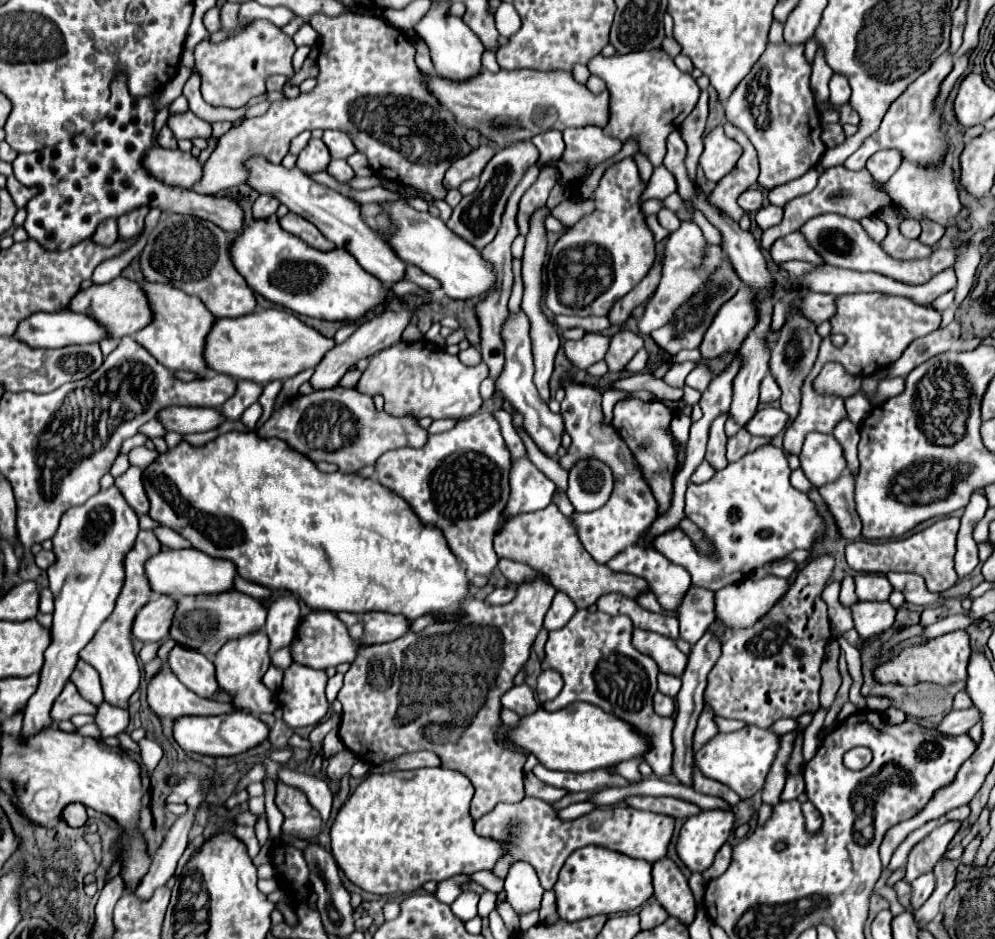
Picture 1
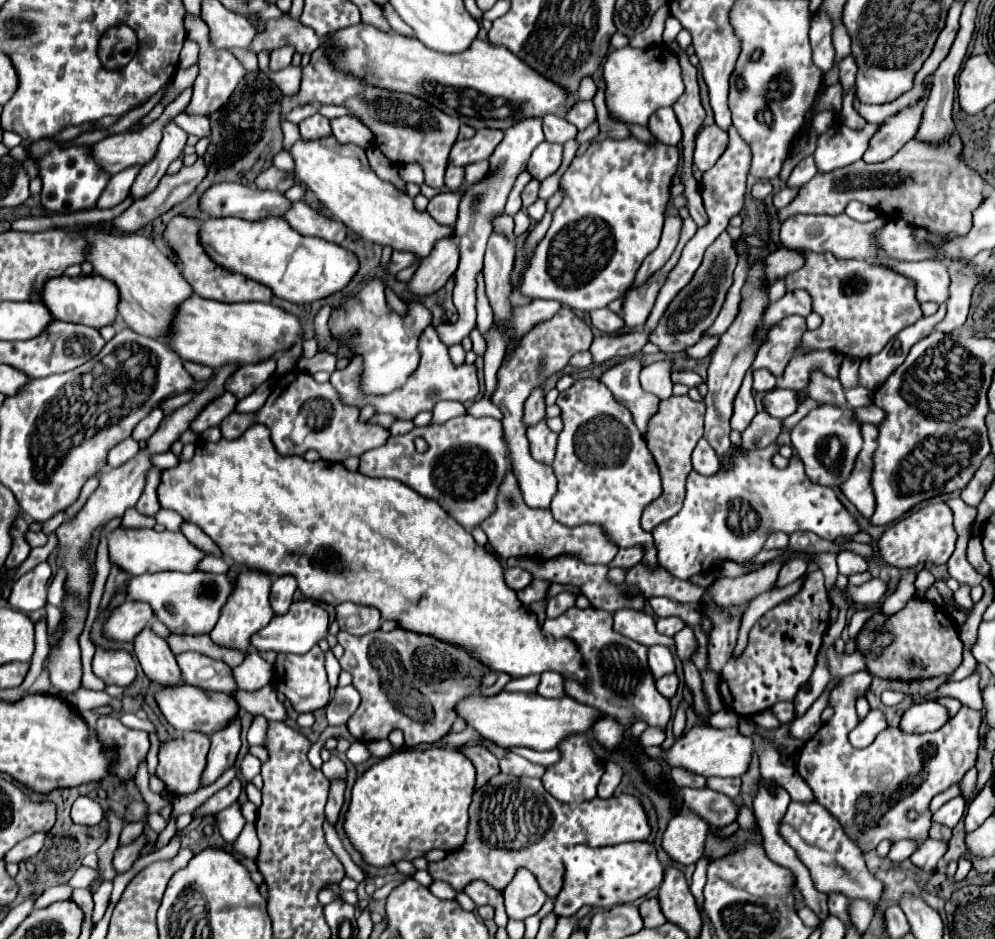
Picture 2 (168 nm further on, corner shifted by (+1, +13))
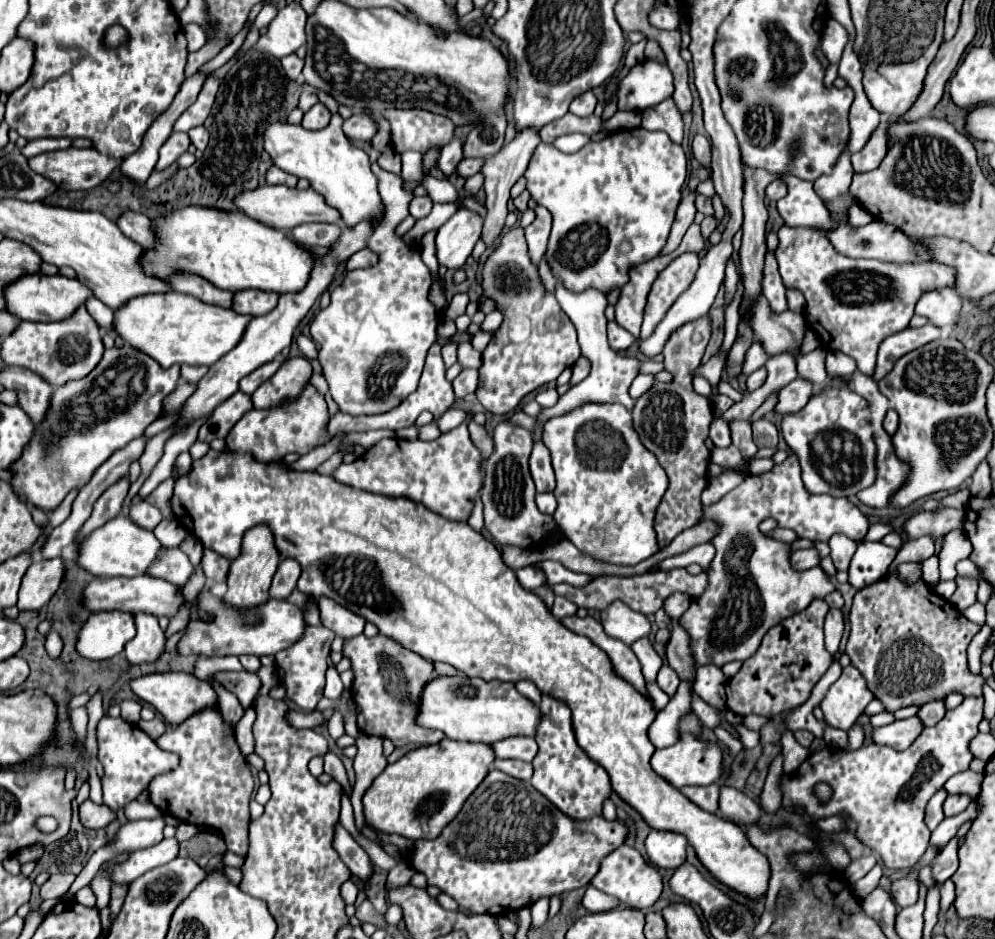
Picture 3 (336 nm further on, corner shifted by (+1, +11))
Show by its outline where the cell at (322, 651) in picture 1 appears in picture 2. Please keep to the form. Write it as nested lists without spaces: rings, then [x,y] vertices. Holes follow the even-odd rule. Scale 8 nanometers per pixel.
[[[302,599],[302,601],[294,601],[288,609],[288,613],[284,615],[274,615],[272,621],[258,631],[256,635],[252,635],[250,639],[250,647],[254,647],[256,651],[276,651],[276,653],[306,653],[310,651],[320,639],[324,639],[328,633],[328,613],[318,607],[314,601]]]

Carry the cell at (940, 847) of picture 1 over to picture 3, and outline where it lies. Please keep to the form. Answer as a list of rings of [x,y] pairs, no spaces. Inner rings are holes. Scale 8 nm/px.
[[[950,795],[944,801],[944,815],[954,817],[956,813],[962,813],[970,803],[972,803],[972,799],[966,795]]]

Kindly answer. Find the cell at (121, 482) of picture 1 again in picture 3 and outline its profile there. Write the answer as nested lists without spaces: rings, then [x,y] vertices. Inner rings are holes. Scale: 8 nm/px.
[[[144,501],[144,503],[130,505],[130,519],[144,529],[154,529],[162,521],[162,513],[160,509],[156,509],[156,505]]]

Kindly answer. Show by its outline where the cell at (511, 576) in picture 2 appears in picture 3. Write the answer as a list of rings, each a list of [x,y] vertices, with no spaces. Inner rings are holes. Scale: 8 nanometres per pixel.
[[[522,567],[516,571],[516,577],[520,581],[520,585],[526,589],[526,591],[534,591],[536,587],[544,585],[544,573],[536,567]]]

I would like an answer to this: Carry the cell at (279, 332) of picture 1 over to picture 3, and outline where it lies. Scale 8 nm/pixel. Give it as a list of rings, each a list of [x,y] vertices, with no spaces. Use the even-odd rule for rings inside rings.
[[[156,293],[136,297],[116,311],[114,329],[132,347],[156,359],[164,369],[172,365],[214,365],[222,355],[238,345],[254,317],[238,315],[220,305],[208,305],[184,293]]]

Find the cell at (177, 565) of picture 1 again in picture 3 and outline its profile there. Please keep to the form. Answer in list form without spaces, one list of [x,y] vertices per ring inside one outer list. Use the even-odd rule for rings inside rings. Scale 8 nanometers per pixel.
[[[118,515],[110,519],[100,529],[92,531],[78,549],[78,565],[82,565],[86,571],[98,577],[138,577],[148,573],[148,569],[154,565],[158,553],[162,549],[162,543],[156,539],[156,535],[148,529],[140,529],[136,523],[130,521],[130,517]]]

